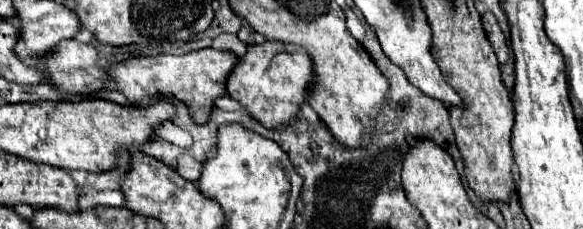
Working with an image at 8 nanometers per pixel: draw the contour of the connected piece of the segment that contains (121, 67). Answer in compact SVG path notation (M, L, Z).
M198 49L190 51L186 55L174 57L174 55L158 55L158 57L130 57L126 61L114 63L108 67L110 79L116 83L116 89L130 101L152 101L158 95L172 95L178 101L186 103L192 111L192 119L198 125L204 125L208 121L210 109L214 105L216 97L226 95L226 77L236 65L236 55L230 51L218 51L218 49Z

